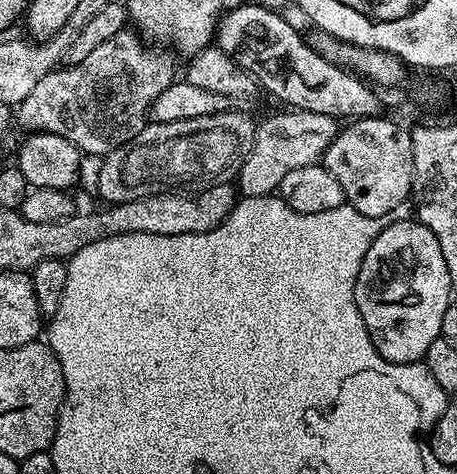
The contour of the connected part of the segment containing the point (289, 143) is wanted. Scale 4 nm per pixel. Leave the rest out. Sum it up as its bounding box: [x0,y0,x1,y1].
[238,110,337,197]

